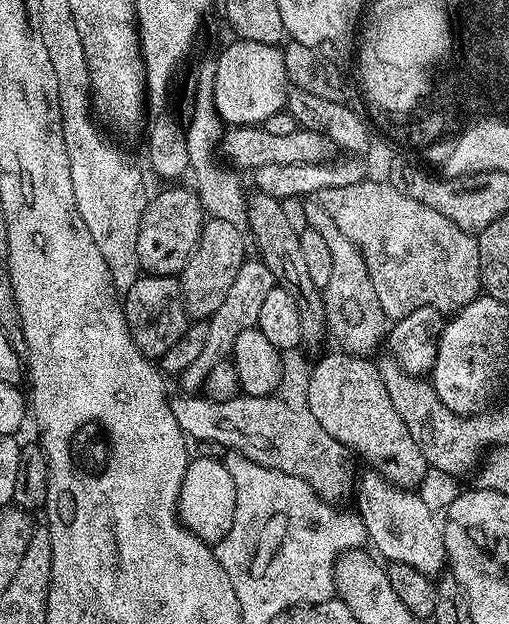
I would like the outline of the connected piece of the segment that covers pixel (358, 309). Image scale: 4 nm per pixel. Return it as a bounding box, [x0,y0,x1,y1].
[321,261,389,356]

